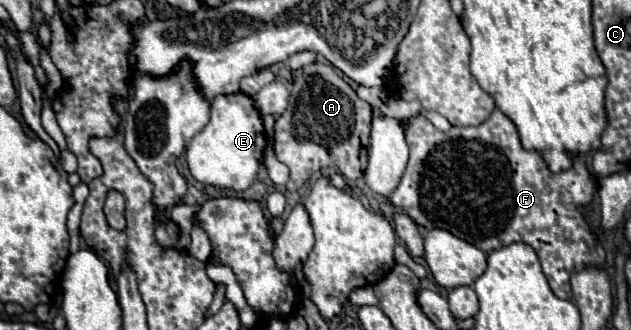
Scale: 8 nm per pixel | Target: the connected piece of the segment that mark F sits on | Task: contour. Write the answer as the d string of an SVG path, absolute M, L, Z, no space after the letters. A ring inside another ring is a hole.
M494 108L484 124L472 128L452 126L450 132L440 132L424 116L418 116L406 128L406 144L410 146L410 160L390 200L404 208L416 224L424 226L426 230L444 228L486 254L512 242L530 244L542 262L542 270L552 292L564 300L572 298L568 284L572 272L584 268L586 264L604 266L604 248L586 220L596 182L592 180L582 156L576 156L576 170L570 168L558 174L550 172L540 152L522 148L514 122L498 108Z

